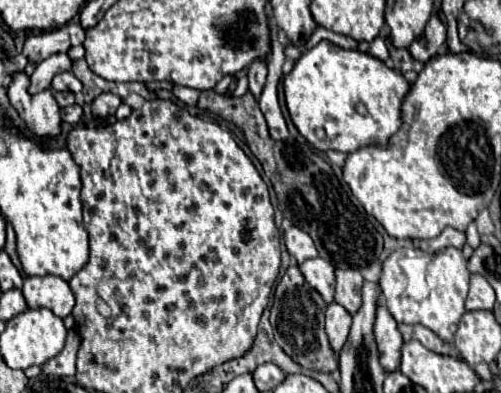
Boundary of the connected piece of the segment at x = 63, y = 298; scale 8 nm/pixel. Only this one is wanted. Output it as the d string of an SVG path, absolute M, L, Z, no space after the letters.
M57 275L27 277L23 285L23 295L31 309L47 307L61 319L67 317L75 305L75 297L69 283Z

